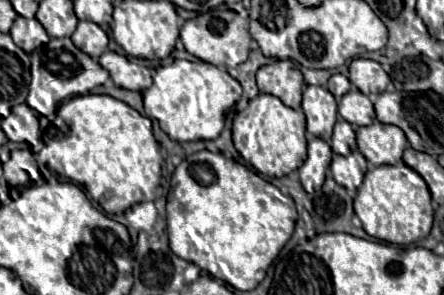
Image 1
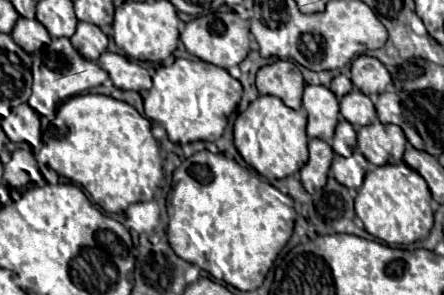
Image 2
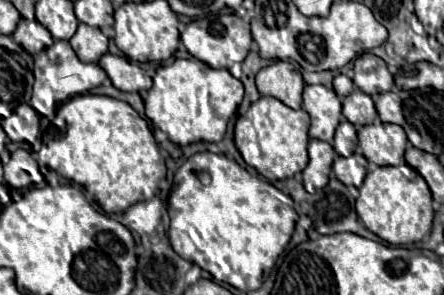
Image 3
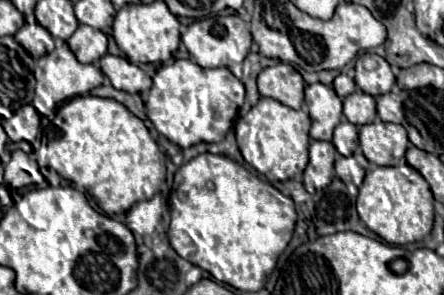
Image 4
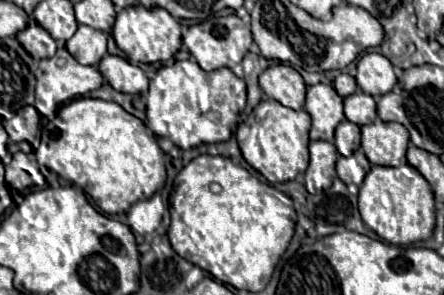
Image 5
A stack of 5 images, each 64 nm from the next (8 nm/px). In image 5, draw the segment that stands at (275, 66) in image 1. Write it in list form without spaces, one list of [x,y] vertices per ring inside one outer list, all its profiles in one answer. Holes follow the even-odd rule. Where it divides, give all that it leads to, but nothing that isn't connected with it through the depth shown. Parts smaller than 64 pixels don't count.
[[[276,64],[266,68],[260,74],[260,88],[268,98],[278,100],[292,110],[300,110],[304,106],[306,84],[302,76],[288,64]]]

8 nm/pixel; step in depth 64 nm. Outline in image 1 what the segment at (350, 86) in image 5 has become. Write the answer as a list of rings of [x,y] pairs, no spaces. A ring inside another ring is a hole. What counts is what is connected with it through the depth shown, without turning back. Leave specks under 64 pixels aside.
[[[334,74],[330,80],[328,80],[328,90],[336,96],[336,100],[340,100],[348,90],[350,90],[350,80],[344,76],[344,74]]]

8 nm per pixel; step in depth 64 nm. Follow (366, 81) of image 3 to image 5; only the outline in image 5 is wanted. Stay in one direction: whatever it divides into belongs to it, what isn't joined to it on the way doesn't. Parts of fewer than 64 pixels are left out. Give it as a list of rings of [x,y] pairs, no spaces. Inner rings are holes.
[[[364,54],[358,60],[356,82],[370,96],[382,96],[382,94],[386,94],[394,88],[396,74],[394,74],[392,64],[386,56],[382,56],[382,54]]]

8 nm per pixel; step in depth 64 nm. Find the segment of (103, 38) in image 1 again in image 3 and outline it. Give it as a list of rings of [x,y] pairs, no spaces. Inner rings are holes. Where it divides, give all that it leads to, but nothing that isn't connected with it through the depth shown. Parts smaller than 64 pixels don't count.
[[[78,24],[78,30],[70,38],[70,44],[84,62],[98,62],[100,56],[104,56],[108,50],[108,38],[98,28],[92,28],[88,24]]]

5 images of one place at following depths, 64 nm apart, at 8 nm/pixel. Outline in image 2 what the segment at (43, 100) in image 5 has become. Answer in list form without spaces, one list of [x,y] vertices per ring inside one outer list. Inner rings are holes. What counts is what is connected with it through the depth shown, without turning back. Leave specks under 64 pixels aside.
[[[54,38],[46,48],[38,50],[32,54],[32,76],[34,76],[34,84],[32,84],[32,94],[28,104],[42,116],[46,116],[48,120],[52,120],[56,108],[70,96],[76,96],[80,92],[86,92],[94,86],[100,86],[106,78],[108,72],[104,72],[96,62],[84,58],[72,44],[68,38]]]

